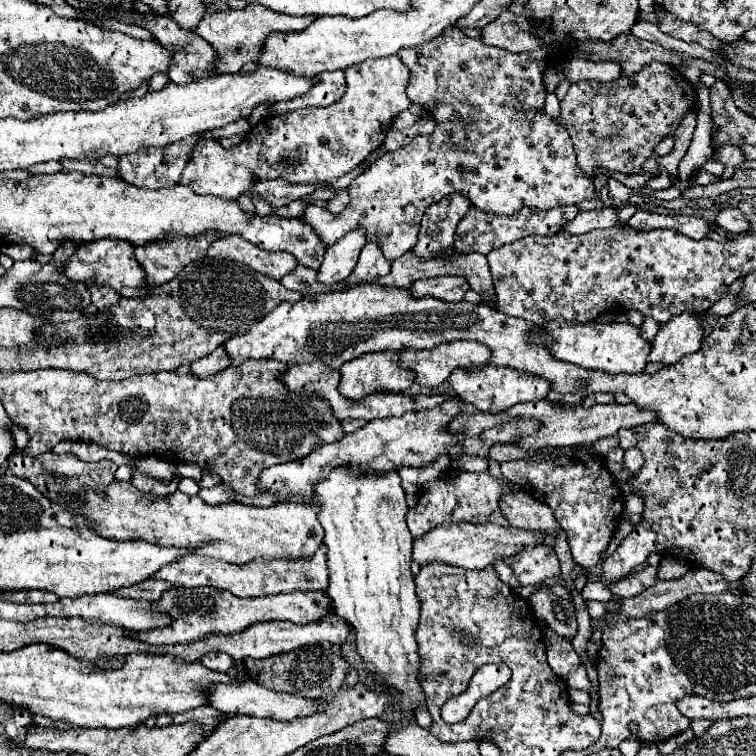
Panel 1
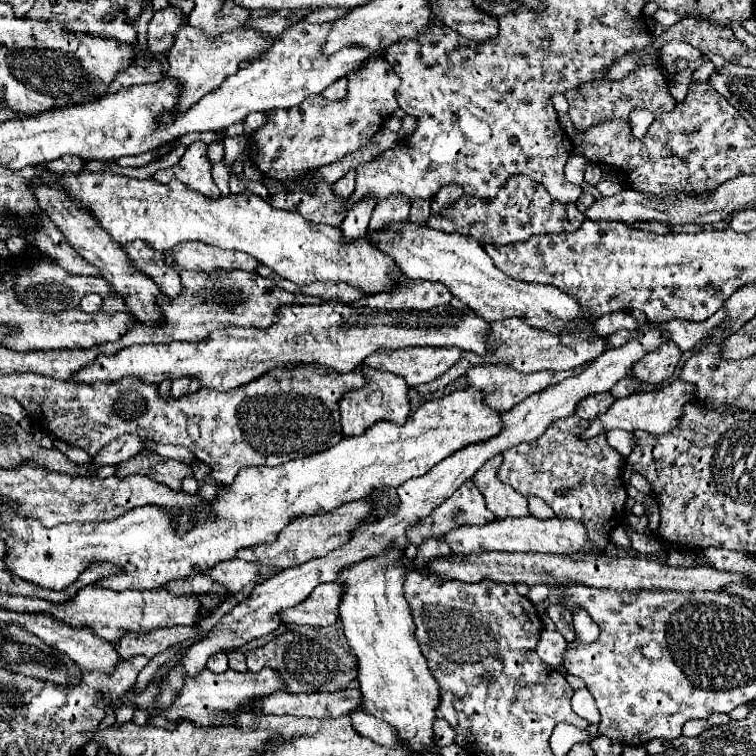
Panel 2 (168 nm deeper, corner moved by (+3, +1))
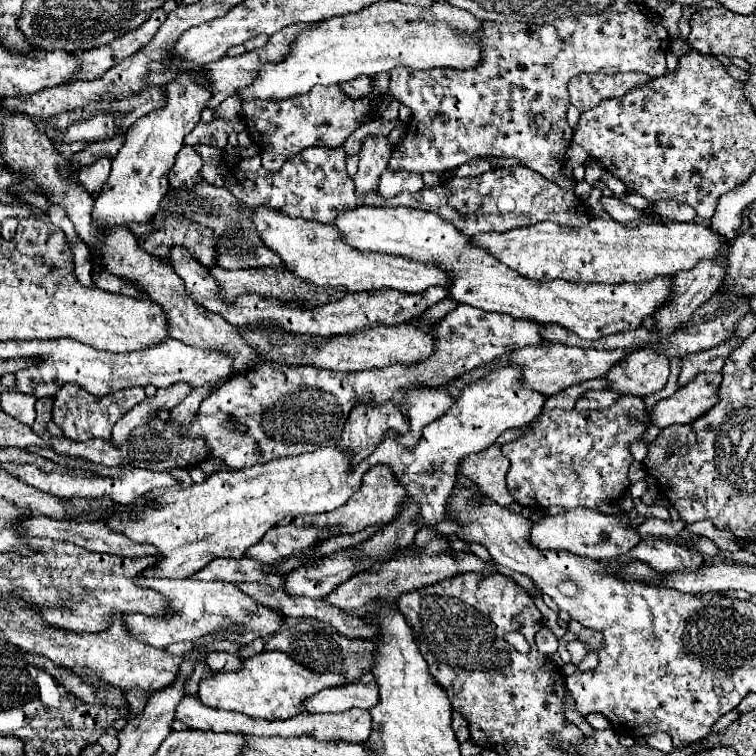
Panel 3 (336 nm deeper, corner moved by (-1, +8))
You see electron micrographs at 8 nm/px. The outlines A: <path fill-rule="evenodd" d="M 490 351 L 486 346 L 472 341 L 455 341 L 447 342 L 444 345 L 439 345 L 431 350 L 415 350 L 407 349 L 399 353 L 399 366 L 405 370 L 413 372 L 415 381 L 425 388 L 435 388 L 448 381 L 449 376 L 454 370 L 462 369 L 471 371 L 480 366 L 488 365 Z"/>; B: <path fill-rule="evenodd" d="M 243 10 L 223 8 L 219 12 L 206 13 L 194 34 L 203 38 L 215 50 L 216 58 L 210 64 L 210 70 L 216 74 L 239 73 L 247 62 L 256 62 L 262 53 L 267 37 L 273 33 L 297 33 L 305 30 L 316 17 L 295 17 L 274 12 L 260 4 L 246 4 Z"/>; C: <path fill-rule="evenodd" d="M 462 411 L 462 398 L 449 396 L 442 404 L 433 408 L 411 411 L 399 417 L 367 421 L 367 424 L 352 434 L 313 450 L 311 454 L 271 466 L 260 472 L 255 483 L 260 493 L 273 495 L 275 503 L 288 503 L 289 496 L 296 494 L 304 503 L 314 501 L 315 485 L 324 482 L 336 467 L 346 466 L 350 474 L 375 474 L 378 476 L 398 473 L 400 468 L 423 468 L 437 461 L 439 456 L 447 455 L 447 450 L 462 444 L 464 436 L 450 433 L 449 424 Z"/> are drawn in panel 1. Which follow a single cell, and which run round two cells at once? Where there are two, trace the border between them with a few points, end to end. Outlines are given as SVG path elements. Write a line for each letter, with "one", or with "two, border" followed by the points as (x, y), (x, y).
A: one
B: one
C: one

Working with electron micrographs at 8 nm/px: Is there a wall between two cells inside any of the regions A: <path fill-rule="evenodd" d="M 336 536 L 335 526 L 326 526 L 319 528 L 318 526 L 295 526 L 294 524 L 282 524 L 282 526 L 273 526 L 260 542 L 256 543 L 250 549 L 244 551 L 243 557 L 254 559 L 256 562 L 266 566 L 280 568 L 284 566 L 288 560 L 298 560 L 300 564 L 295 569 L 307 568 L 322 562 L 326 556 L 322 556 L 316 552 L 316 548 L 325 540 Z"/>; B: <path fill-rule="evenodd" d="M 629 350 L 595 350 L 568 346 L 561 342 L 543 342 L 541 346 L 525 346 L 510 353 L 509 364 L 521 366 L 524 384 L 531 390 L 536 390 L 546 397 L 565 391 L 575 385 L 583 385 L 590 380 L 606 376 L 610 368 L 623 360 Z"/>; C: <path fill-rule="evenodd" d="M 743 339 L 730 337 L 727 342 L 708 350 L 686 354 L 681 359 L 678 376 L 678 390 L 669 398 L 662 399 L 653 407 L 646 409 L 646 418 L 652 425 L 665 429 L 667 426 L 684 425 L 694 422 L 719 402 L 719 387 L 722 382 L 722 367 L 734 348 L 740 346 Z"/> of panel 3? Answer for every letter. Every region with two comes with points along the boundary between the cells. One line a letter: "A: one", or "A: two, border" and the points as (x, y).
A: one
B: one
C: two, border (721, 371), (701, 372), (680, 387)

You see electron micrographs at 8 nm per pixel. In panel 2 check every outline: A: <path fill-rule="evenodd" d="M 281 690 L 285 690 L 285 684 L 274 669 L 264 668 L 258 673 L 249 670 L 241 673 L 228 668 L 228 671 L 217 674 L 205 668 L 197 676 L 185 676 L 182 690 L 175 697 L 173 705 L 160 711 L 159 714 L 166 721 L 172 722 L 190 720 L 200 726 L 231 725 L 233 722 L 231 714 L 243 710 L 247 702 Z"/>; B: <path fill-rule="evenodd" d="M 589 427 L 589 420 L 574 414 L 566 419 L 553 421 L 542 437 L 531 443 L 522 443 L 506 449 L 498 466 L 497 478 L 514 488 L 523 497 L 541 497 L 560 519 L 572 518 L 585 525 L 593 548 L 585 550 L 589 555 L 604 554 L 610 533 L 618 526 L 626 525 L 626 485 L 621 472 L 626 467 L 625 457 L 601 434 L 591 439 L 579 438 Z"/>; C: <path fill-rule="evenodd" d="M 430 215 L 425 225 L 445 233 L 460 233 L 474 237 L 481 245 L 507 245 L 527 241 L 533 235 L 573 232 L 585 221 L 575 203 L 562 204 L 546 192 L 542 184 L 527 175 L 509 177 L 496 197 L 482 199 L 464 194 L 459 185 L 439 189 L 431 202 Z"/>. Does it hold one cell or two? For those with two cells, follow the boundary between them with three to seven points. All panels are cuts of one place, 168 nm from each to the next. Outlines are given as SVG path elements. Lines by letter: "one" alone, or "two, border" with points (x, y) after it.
A: one
B: one
C: two, border (464, 195), (437, 215), (431, 216)

